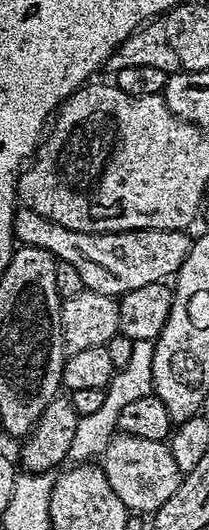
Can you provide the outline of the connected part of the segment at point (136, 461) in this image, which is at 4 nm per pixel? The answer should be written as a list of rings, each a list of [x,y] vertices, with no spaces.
[[[122,434],[116,435],[107,451],[102,453],[101,467],[117,498],[121,498],[131,514],[154,514],[161,505],[169,502],[181,479],[177,462],[173,462],[173,454],[164,441]]]

